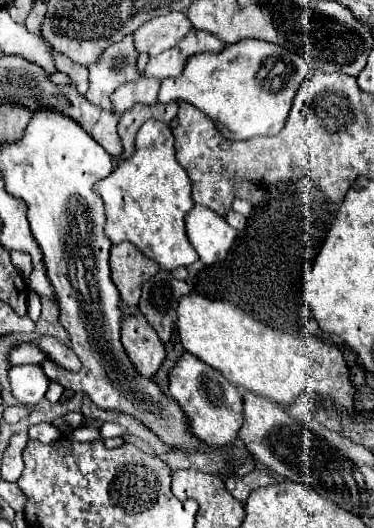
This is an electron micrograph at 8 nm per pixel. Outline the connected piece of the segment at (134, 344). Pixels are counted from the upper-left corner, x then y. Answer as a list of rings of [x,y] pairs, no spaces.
[[[133,313],[121,321],[121,343],[137,373],[143,377],[157,373],[165,359],[165,349],[141,313]]]

